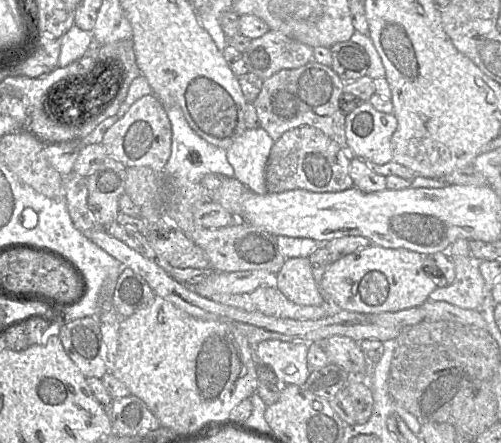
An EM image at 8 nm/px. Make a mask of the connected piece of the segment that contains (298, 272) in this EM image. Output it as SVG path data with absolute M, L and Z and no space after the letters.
M308 257L287 258L272 284L291 302L304 306L324 304Z

